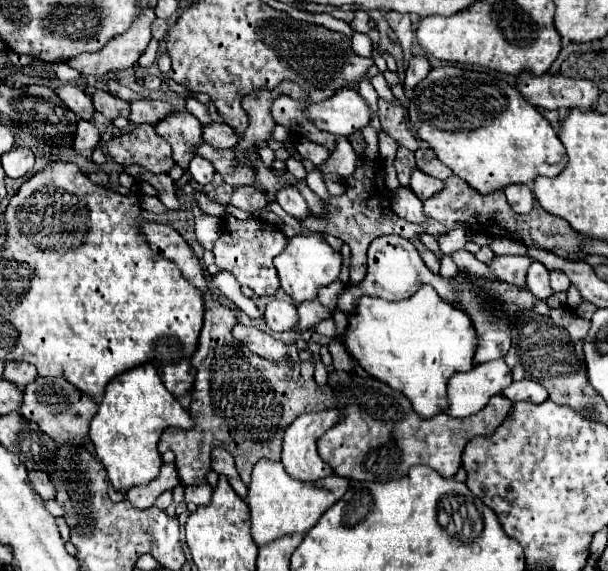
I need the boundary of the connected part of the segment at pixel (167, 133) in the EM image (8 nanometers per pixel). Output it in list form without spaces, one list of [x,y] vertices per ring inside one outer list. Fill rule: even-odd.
[[[175,112],[175,114],[171,114],[169,118],[165,118],[163,122],[159,122],[159,124],[155,126],[155,132],[157,132],[163,140],[167,140],[167,142],[171,144],[175,163],[181,168],[188,168],[190,160],[195,156],[196,147],[202,142],[203,124],[201,124],[195,116],[191,116],[189,112]]]

